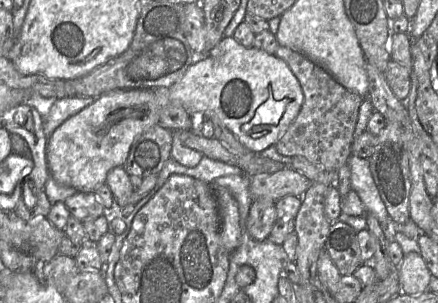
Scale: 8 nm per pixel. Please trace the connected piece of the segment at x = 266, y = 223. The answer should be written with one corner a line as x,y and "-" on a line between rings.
256,199
250,207
247,218
247,231
256,241
269,238
277,220
275,202
270,199

